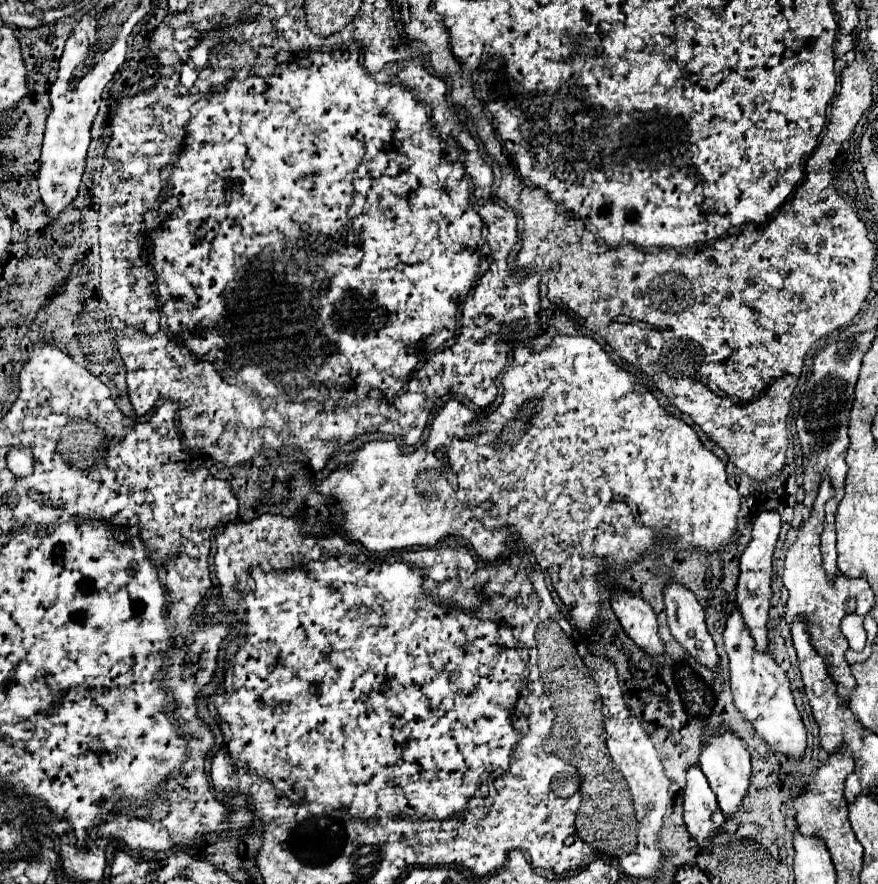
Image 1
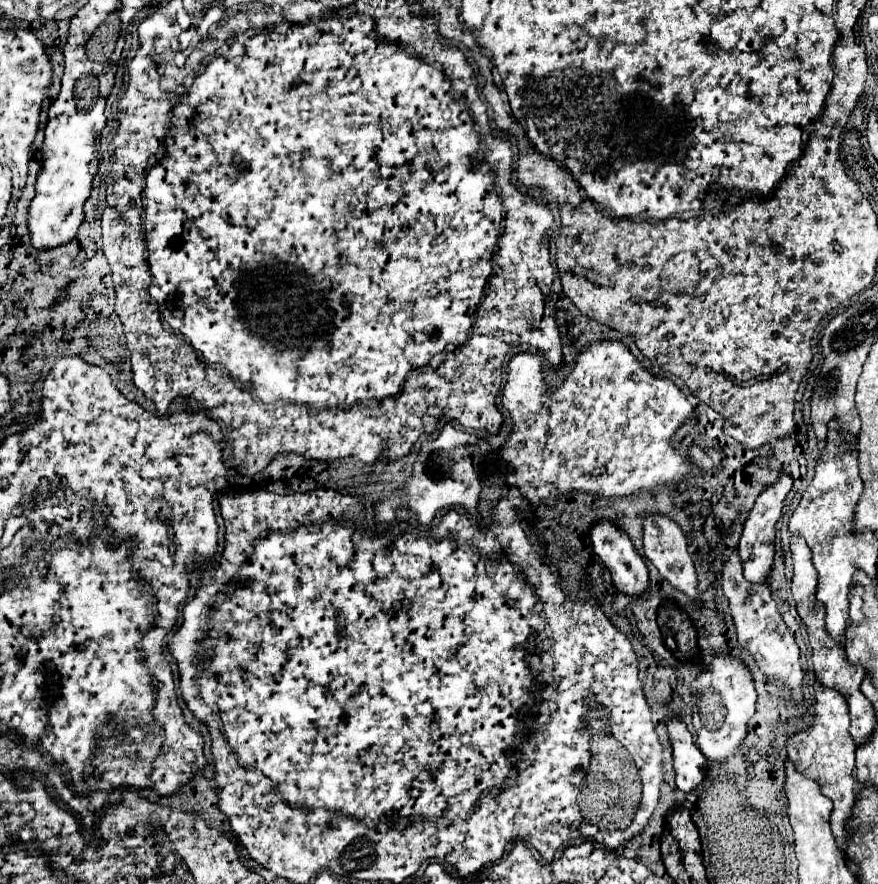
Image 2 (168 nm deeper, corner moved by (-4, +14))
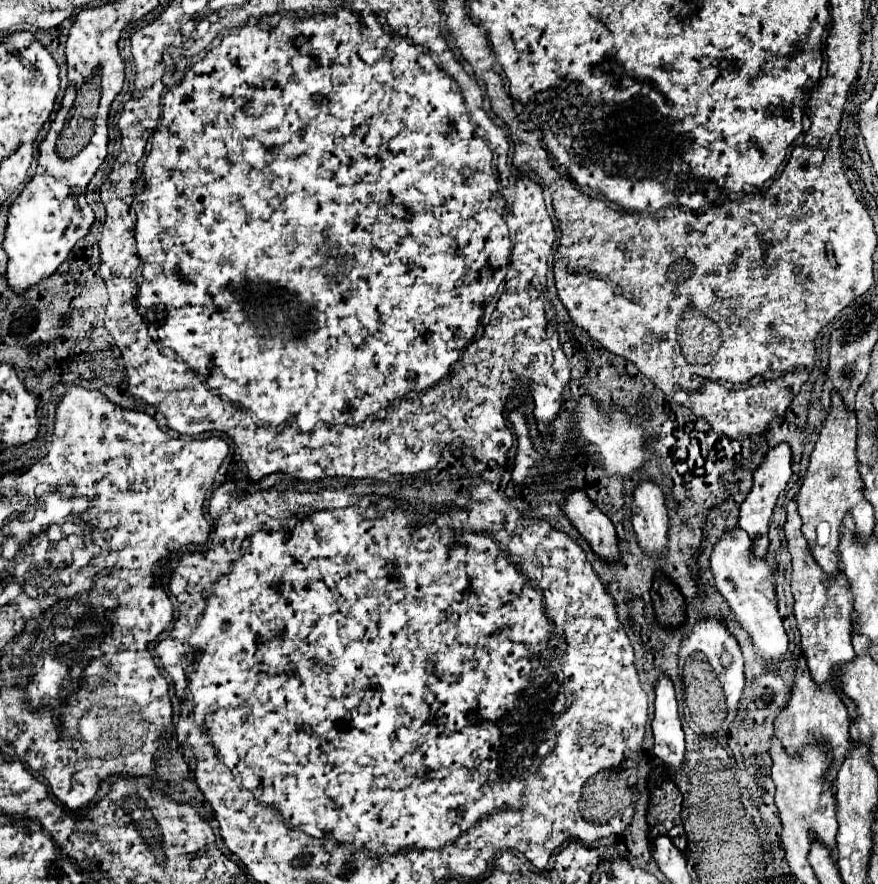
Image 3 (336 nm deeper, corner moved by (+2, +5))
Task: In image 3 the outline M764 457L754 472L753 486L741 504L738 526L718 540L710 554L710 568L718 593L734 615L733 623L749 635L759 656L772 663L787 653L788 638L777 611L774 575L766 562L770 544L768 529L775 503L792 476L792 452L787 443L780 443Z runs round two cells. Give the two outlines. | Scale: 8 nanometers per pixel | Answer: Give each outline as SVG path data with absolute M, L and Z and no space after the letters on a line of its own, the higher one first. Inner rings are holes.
M787 443L778 444L777 447L769 450L764 457L765 459L762 459L762 463L758 464L757 471L754 472L753 486L741 504L740 515L738 515L738 527L747 532L753 543L752 557L754 558L766 558L770 544L768 529L774 512L773 508L775 508L780 493L784 491L792 476L792 452Z
M738 526L725 532L710 554L710 568L718 593L734 615L733 623L741 626L743 632L749 635L759 656L772 663L787 653L788 638L783 629L782 617L777 611L772 569L766 558L752 557L752 545L747 532Z

